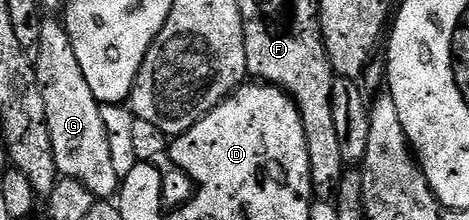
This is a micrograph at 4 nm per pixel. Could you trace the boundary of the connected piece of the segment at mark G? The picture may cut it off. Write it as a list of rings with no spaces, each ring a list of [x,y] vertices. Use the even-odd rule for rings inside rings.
[[[41,19],[34,67],[43,105],[46,106],[47,129],[50,130],[57,173],[82,181],[97,199],[111,199],[119,191],[120,178],[110,162],[109,139],[102,123],[100,104],[83,77],[78,54],[74,54],[68,31],[59,19]]]

